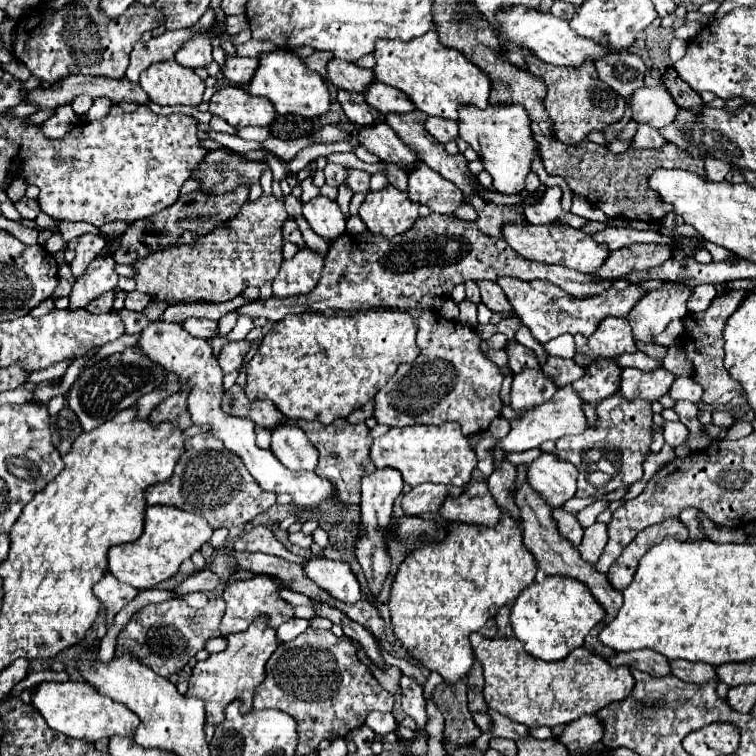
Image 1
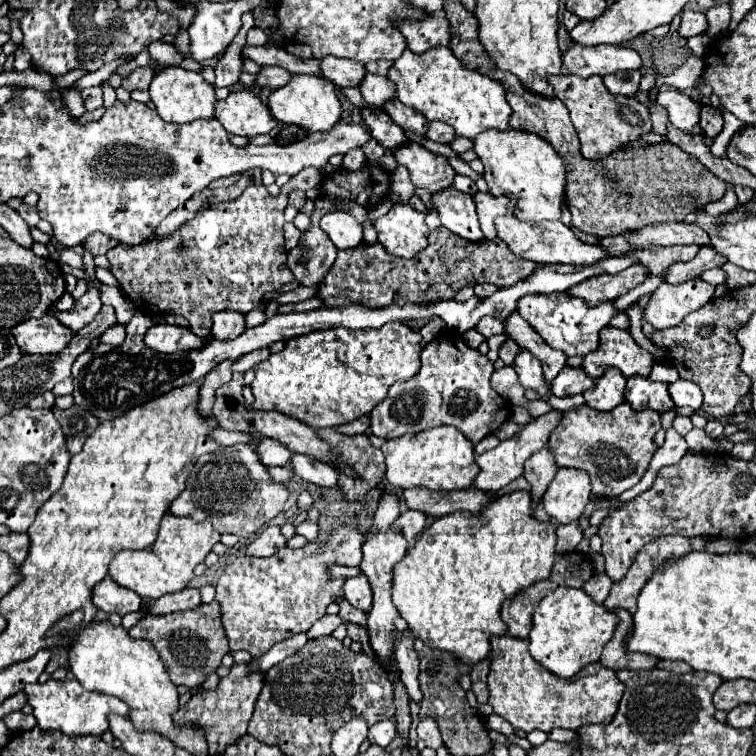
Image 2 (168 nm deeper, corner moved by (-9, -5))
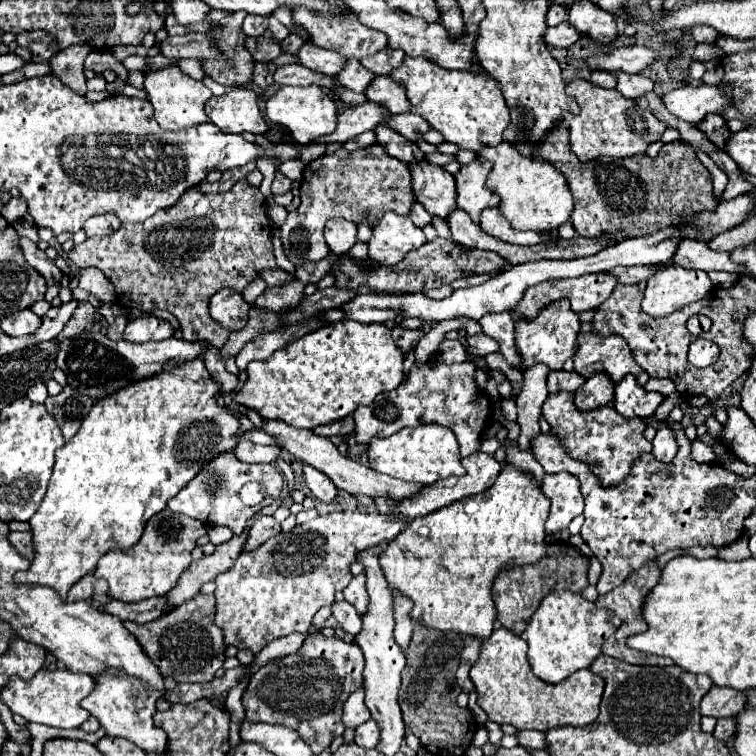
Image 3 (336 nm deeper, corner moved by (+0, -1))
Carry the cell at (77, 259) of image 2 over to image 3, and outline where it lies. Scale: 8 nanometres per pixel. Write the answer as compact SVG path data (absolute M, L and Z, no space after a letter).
M85 268L79 272L79 286L89 290L91 294L95 294L101 302L109 302L115 298L115 290L111 286L111 282L105 278L105 274L97 268Z

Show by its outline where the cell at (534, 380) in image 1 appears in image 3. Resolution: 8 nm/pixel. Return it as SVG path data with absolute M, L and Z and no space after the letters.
M491 312L491 314L485 314L479 320L479 324L481 324L483 334L499 342L501 354L507 358L507 362L519 368L519 354L515 354L515 340L513 340L515 338L513 316L509 312Z

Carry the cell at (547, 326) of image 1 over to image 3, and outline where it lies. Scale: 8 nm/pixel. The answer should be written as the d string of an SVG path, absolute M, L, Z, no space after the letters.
M567 300L553 302L551 306L543 308L533 322L515 322L515 346L517 354L521 356L521 370L527 370L535 364L545 364L549 370L561 370L565 360L573 358L577 346L577 332L579 332L579 314L569 310Z

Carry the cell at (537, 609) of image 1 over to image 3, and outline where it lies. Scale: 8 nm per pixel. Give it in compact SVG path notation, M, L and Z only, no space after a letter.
M559 590L543 598L537 612L531 616L531 622L523 634L529 644L529 664L533 674L549 684L559 684L573 672L589 668L593 660L601 654L603 642L617 632L623 620L609 610L597 608L593 602L585 600L581 594L569 590Z

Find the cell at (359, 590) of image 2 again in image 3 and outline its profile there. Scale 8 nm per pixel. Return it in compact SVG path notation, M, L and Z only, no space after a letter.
M365 574L353 576L351 584L343 590L343 594L345 594L345 600L347 600L349 604L353 604L359 614L365 614L365 612L367 612L369 596L367 596L367 590L365 590Z

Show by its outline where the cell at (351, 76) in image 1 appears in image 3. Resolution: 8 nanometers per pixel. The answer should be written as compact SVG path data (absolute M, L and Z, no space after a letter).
M305 42L301 46L301 50L297 52L297 58L305 68L327 74L327 76L335 76L345 66L345 58L341 54L319 48L311 42Z

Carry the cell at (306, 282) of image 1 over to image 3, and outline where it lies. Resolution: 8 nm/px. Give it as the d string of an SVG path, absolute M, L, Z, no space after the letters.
M381 144L355 152L339 148L309 162L301 180L301 204L297 210L289 212L287 220L281 224L281 240L287 258L293 264L325 258L329 254L329 246L323 238L323 228L329 218L347 218L357 224L367 220L371 226L377 226L389 210L409 216L415 202L411 180L409 166L391 158Z

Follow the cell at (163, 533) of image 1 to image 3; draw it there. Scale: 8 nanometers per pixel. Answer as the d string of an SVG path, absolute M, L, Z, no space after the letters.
M165 508L147 522L141 540L133 548L115 550L101 556L93 574L109 582L107 596L111 600L141 602L153 596L165 596L177 584L179 576L189 568L195 542L203 534L207 534L203 522Z

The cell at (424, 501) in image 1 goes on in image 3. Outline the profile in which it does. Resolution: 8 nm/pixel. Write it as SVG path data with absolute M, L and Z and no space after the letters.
M333 512L317 516L305 524L297 524L291 532L281 532L275 538L267 540L255 550L243 552L235 566L215 578L217 590L217 616L215 624L225 632L225 644L235 648L249 648L255 654L263 650L271 640L293 634L307 632L315 612L323 606L335 602L335 592L343 590L351 582L351 564L357 560L357 554L369 546L375 546L383 540L393 540L403 528L405 520L391 520L387 514L363 514L363 512Z

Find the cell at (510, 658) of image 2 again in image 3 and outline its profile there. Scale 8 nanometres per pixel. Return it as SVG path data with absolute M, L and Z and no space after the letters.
M497 628L483 640L479 660L473 664L469 676L479 694L479 706L487 712L489 720L497 724L547 732L557 726L587 726L599 716L603 678L591 670L579 670L561 684L539 680L527 662L527 642L507 628Z

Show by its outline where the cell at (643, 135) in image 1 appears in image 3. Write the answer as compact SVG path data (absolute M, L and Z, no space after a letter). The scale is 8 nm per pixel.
M615 74L617 86L615 90L627 98L639 98L647 90L653 90L653 82L641 74Z

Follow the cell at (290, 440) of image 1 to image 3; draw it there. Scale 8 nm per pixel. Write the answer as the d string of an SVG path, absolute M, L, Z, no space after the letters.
M303 466L303 474L305 474L307 488L313 492L313 496L317 500L333 502L337 498L337 488L335 488L335 484L325 474L315 470L313 466Z

